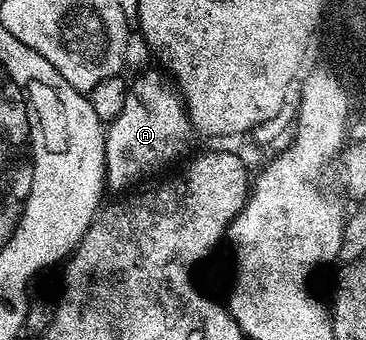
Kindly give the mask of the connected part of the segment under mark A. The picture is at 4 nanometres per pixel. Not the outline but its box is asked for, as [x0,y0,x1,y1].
[105,69,195,191]

